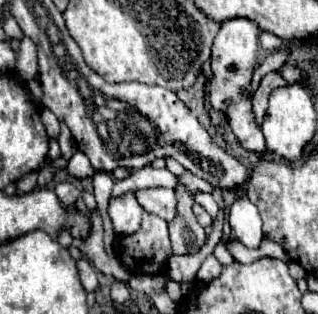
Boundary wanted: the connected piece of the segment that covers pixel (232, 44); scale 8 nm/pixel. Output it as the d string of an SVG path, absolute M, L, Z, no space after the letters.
M235 18L221 24L219 34L213 42L213 56L211 56L211 108L223 114L239 138L241 146L249 152L263 152L265 138L253 114L253 92L249 92L249 84L253 80L253 72L257 68L257 48L259 48L259 28L255 22L247 18Z

